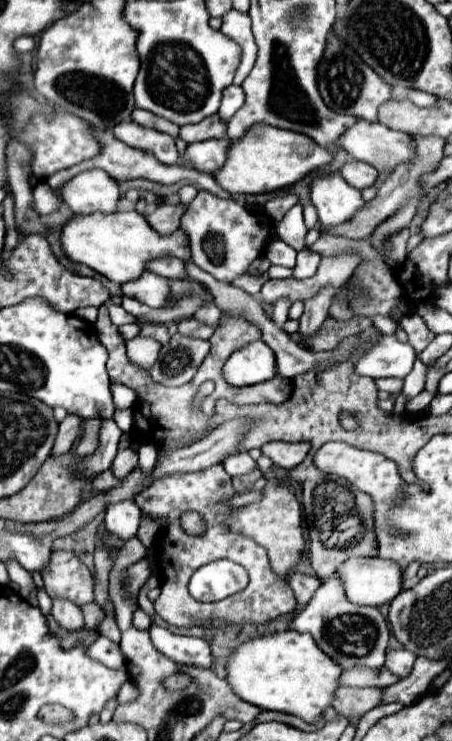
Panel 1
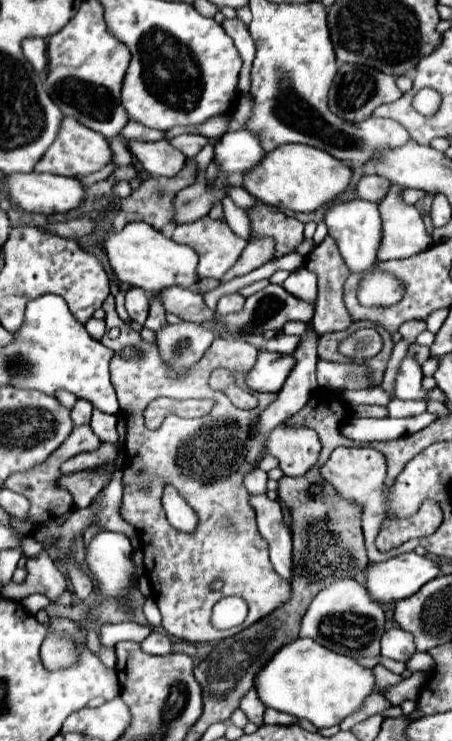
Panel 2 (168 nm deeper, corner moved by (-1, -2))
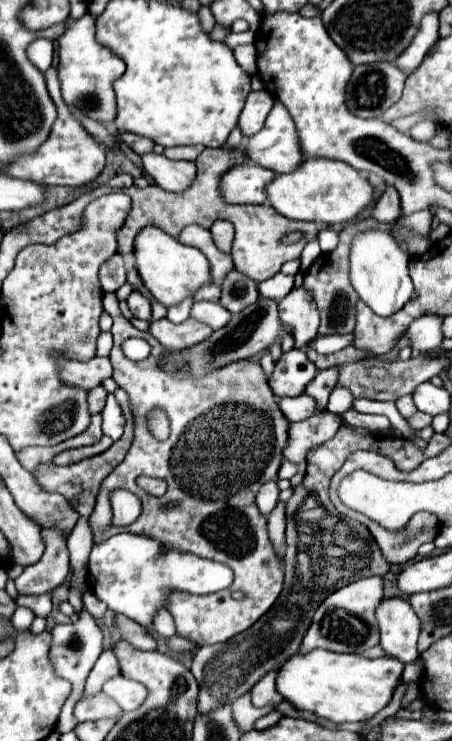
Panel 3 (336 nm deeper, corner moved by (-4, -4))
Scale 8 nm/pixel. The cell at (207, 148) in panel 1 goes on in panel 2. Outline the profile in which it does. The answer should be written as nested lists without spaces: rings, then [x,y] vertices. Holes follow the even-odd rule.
[[[248,129],[226,133],[214,149],[214,159],[222,173],[244,173],[258,165],[264,155],[258,133]]]

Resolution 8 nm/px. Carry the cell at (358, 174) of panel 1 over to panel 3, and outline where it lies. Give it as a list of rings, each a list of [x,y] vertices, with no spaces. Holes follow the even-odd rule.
[[[389,185],[373,207],[373,219],[377,219],[379,223],[391,223],[389,219],[397,219],[399,213],[401,213],[399,193],[395,191],[395,187]]]

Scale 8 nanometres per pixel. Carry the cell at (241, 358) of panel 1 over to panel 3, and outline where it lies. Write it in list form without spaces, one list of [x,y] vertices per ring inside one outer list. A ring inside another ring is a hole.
[[[291,349],[281,355],[267,381],[277,397],[297,397],[303,393],[305,385],[315,377],[315,373],[317,369],[307,359],[305,351]]]

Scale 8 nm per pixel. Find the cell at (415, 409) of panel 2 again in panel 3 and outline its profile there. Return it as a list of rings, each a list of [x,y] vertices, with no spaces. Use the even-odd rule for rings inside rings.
[[[417,411],[415,415],[411,415],[409,419],[407,419],[407,423],[409,423],[409,427],[411,429],[423,429],[423,427],[427,427],[427,425],[431,425],[431,415],[425,415],[425,413],[421,413],[421,411]]]

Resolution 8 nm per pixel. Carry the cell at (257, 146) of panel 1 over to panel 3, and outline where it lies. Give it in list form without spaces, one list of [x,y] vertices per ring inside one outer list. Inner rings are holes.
[[[303,159],[301,165],[293,173],[275,175],[275,179],[267,185],[269,203],[285,217],[299,221],[315,221],[323,225],[331,223],[347,223],[353,219],[363,207],[371,203],[373,187],[361,177],[351,165],[335,161],[335,159]]]

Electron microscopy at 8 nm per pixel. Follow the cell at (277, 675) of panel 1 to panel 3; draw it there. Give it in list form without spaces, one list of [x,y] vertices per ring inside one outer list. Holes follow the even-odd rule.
[[[313,649],[305,655],[297,653],[277,673],[277,691],[299,711],[309,711],[335,725],[345,721],[367,721],[389,705],[393,689],[401,683],[403,663],[395,657],[367,659],[363,655],[333,653]]]

